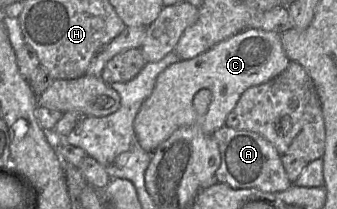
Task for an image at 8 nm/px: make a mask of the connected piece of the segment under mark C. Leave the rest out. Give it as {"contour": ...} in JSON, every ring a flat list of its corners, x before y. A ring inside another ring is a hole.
{"contour":[[249,28,194,58,170,65,158,75,151,95,144,101,134,119,134,132,140,146,153,153,174,131,197,123,193,99,204,88,211,91,212,100,199,125,205,134,213,135,226,125,228,114,235,108,244,91,277,77,289,63,281,33]]}

